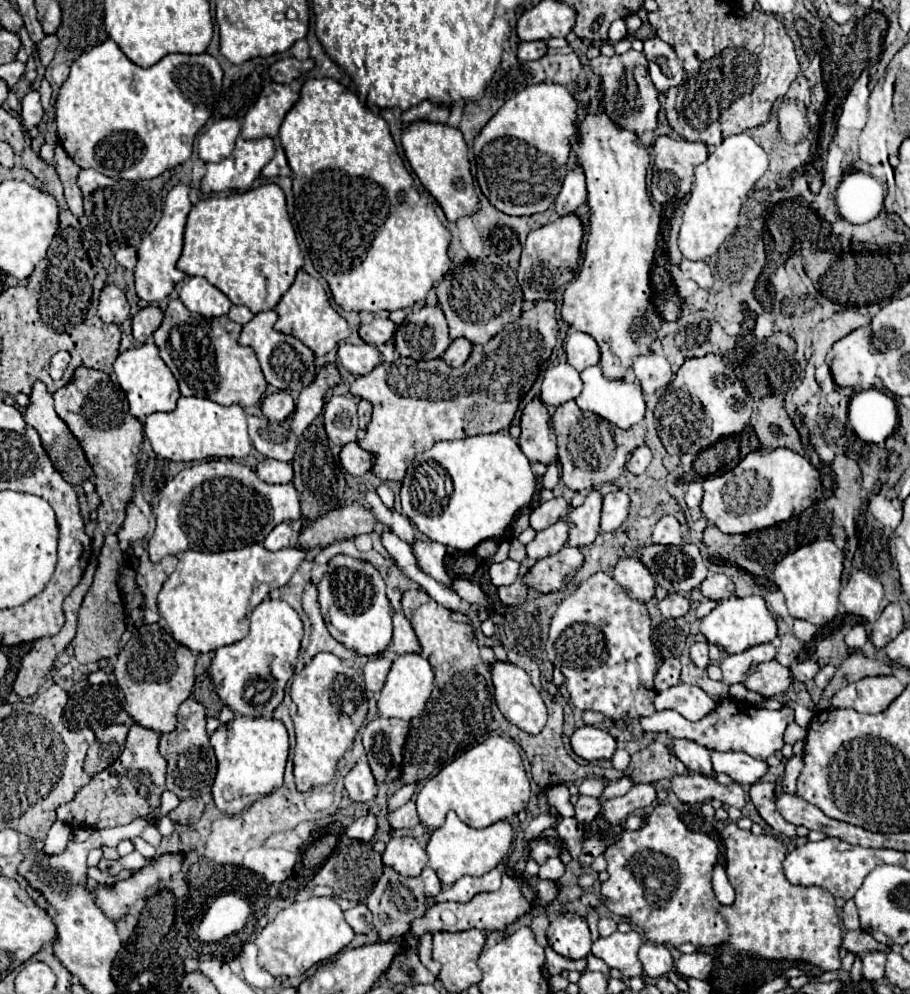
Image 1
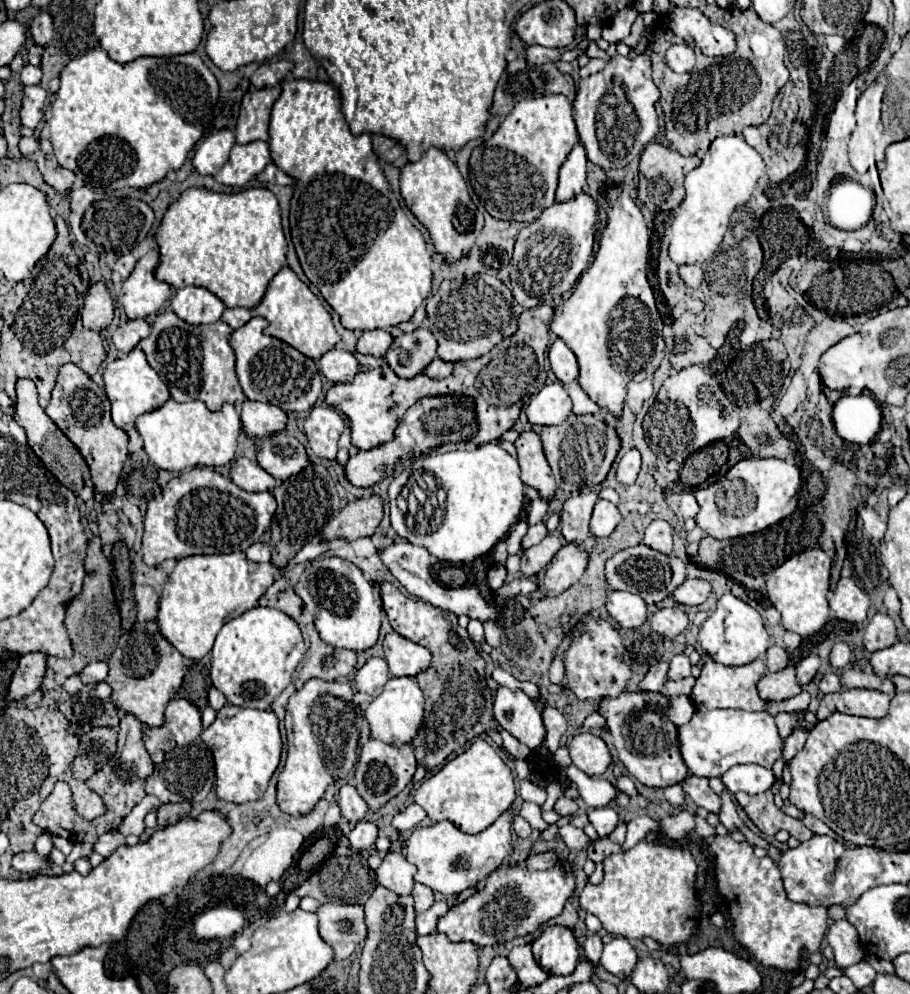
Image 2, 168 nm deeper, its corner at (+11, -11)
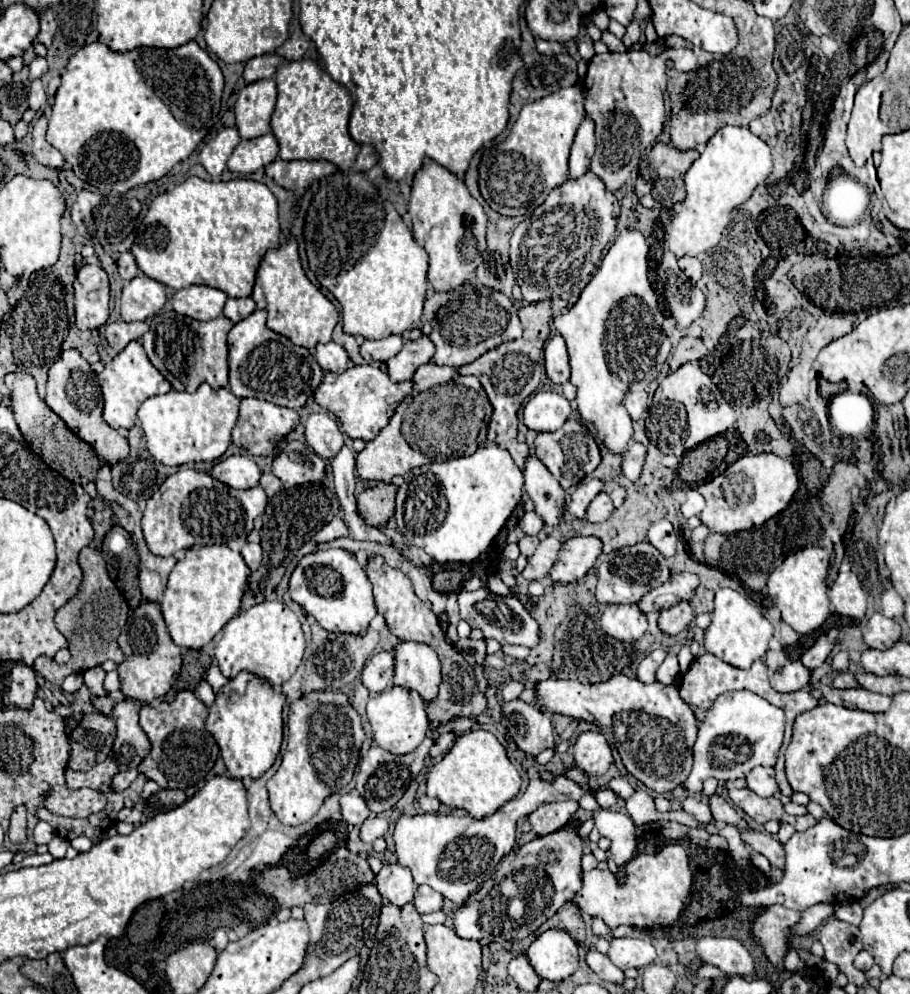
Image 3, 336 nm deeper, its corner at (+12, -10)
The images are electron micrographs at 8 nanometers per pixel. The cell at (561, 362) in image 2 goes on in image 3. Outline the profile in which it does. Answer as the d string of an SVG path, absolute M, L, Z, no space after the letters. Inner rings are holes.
M554 335L546 347L544 347L544 367L548 377L558 383L564 385L570 379L570 365L568 365L568 353L566 353L566 343L562 339L562 335Z

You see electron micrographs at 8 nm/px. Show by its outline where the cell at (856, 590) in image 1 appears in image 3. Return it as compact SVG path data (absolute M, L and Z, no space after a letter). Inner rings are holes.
M850 571L850 573L840 573L836 581L832 583L828 597L836 609L836 613L852 617L852 619L862 619L866 613L866 593L862 589L860 579Z

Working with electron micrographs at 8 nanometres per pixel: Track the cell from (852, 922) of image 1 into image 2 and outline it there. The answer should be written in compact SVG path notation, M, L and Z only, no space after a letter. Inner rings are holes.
M839 920L829 926L827 942L835 952L835 964L839 968L845 970L851 964L857 964L863 960L863 948L861 948L857 930L847 920Z

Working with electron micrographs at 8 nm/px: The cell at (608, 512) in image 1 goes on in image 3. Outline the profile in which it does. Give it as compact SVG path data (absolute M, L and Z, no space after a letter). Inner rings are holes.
M600 491L600 495L594 497L594 501L590 503L590 507L586 511L586 521L602 523L612 515L612 511L614 511L614 505L612 505L610 497L604 491Z

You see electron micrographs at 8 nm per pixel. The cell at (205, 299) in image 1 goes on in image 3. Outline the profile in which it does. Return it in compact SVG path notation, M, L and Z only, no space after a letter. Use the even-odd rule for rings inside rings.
M192 285L174 293L172 307L180 315L198 321L210 321L222 313L226 299L228 299L226 293L222 293L220 289L206 287L206 285Z

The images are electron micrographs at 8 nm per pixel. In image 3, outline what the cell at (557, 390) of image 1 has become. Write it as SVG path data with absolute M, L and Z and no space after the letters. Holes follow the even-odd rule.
M538 391L524 405L524 423L532 431L556 431L568 419L572 407L564 395L554 391Z

